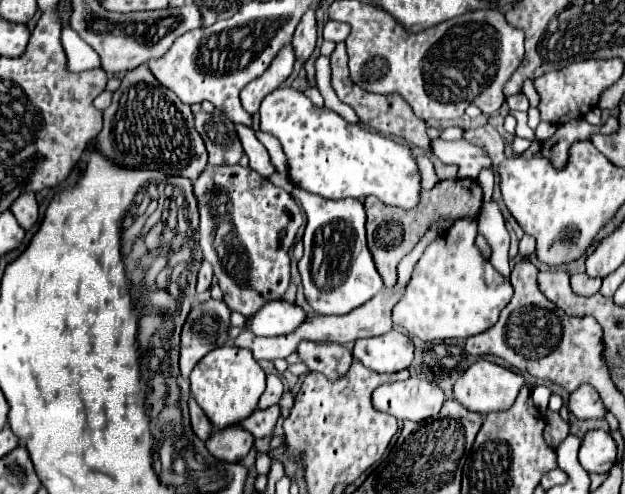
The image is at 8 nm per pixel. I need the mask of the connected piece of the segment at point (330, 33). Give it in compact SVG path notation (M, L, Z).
M328 20L324 26L324 40L332 40L332 42L344 42L346 36L350 32L350 26L344 22L334 22Z

